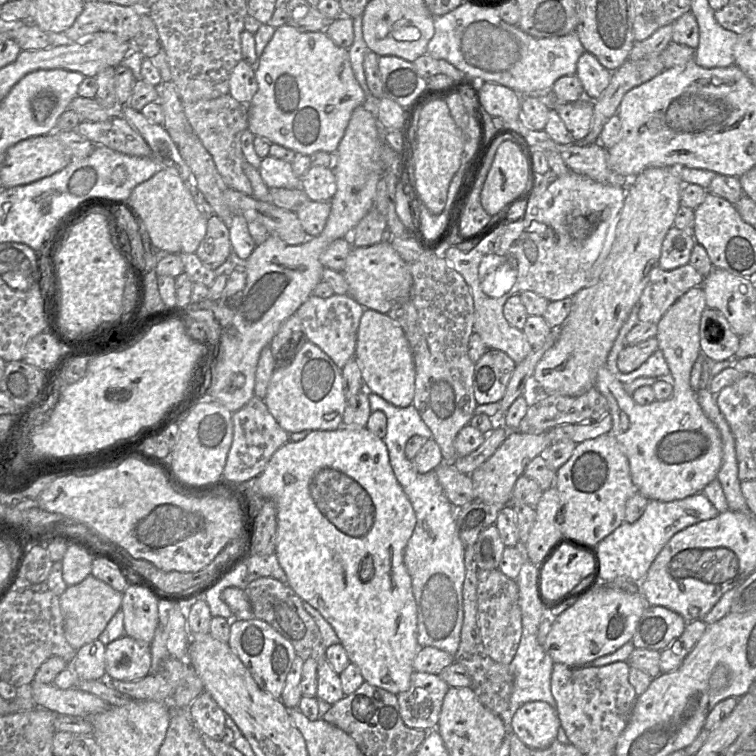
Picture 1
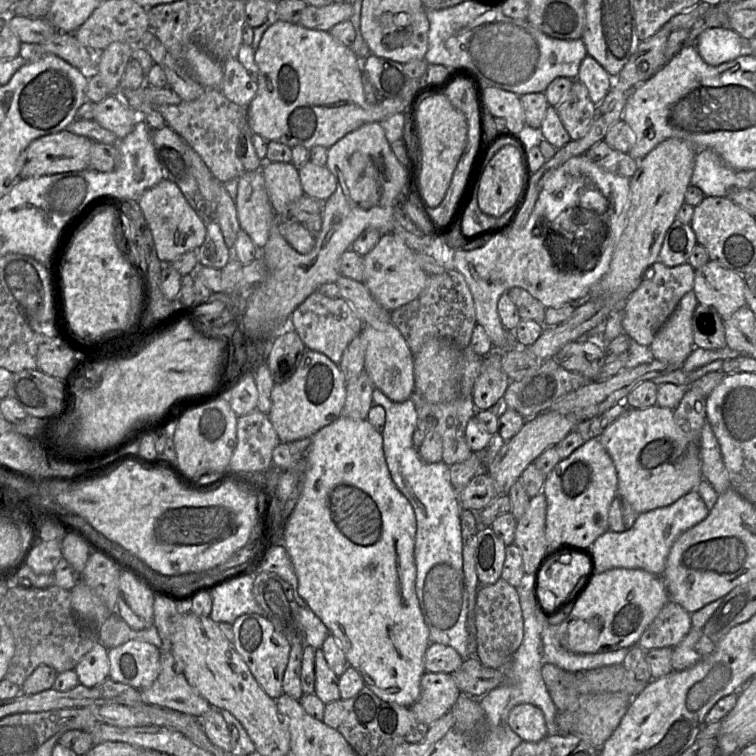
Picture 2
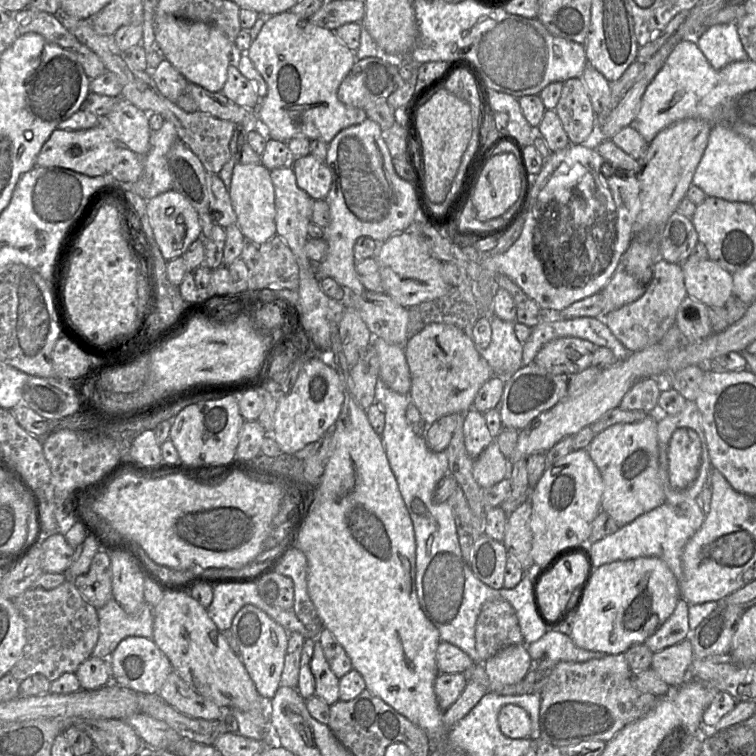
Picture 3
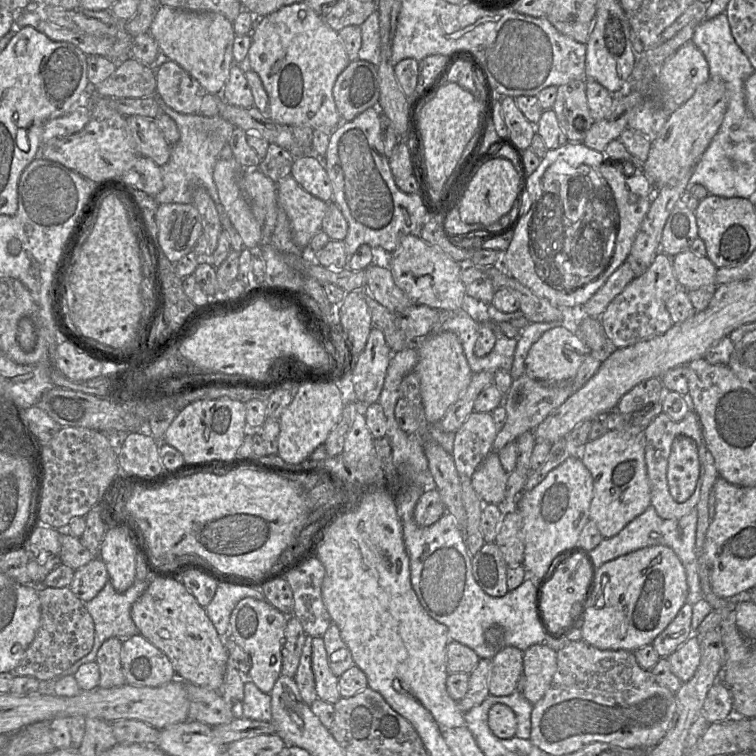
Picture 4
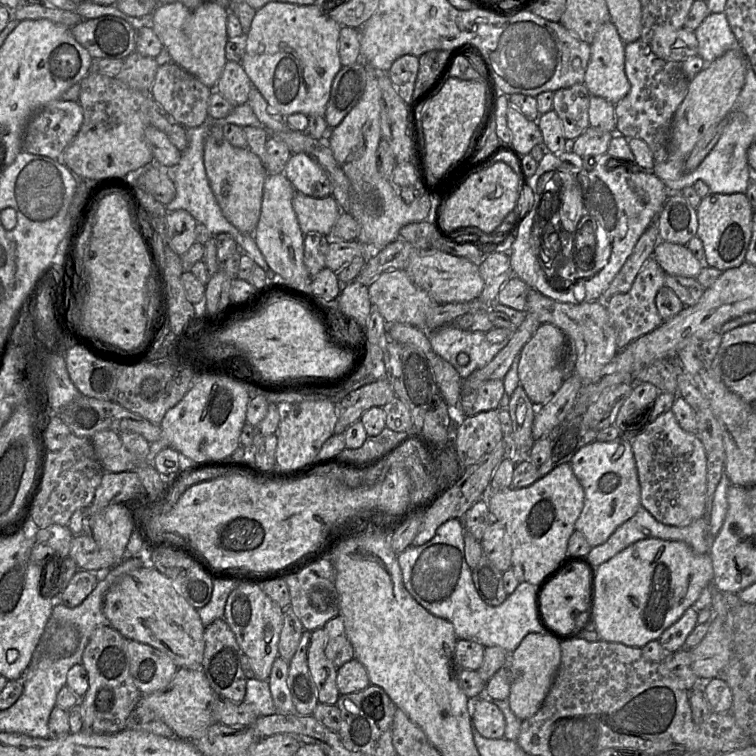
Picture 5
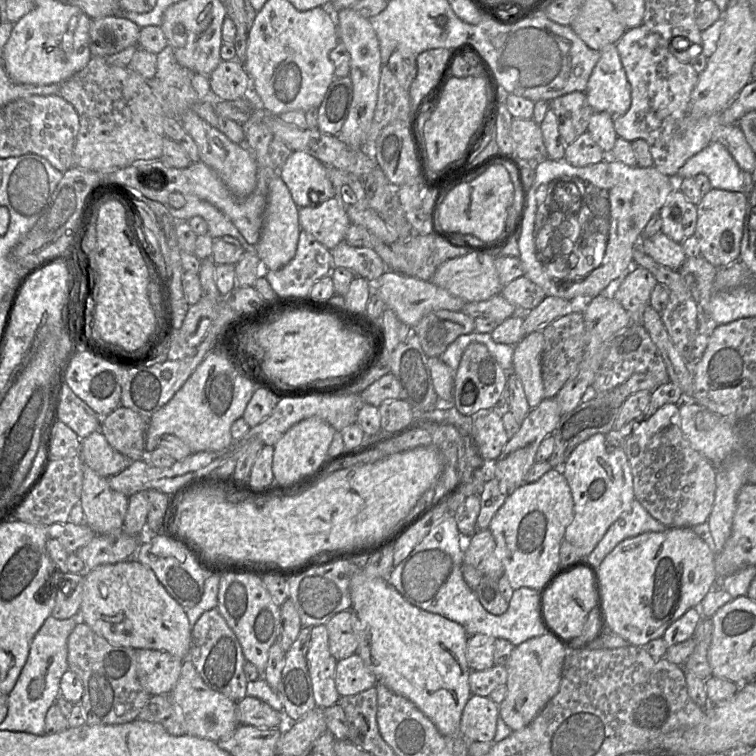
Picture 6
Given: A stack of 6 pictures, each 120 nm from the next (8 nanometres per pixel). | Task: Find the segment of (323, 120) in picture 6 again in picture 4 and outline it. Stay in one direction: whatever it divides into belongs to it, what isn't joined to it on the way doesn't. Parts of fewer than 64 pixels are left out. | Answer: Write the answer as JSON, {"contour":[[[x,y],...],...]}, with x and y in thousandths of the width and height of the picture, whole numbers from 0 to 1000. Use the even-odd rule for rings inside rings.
{"contour":[[[479,78],[464,81],[446,102],[440,128],[454,160],[499,142],[503,130],[500,87]]]}

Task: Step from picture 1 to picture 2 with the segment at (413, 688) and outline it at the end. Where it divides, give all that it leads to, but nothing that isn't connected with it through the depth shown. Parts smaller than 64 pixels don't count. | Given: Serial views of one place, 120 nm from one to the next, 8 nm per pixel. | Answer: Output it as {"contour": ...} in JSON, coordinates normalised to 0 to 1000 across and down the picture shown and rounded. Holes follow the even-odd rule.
{"contour":[[[562,889],[556,902],[556,921],[542,940],[569,960],[597,939],[608,917],[595,890]]]}

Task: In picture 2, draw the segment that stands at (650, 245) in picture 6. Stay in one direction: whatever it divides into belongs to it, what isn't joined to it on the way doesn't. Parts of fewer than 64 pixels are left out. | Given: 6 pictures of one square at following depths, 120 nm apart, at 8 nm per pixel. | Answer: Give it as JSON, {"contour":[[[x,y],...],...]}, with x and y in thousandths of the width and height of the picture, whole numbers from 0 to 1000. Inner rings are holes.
{"contour":[[[940,344],[919,357],[915,384],[923,401],[944,406],[956,425],[987,405],[983,365]]]}

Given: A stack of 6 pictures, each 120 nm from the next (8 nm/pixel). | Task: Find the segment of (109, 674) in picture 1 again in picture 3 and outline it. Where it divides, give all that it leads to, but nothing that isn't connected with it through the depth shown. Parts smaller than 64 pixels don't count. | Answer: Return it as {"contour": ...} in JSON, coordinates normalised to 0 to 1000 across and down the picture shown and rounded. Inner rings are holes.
{"contour":[[[172,841],[164,844],[144,870],[148,902],[188,918],[208,918],[217,906],[229,881],[202,845]]]}

